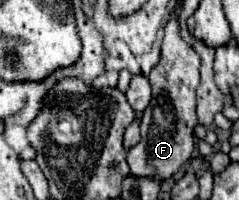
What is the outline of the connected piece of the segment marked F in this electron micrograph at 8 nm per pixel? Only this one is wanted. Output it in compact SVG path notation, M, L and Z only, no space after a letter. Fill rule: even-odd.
M175 16L165 24L161 42L161 62L149 74L153 98L141 116L141 142L127 152L131 176L147 176L153 180L171 178L193 152L193 128L197 126L195 114L195 88L199 84L199 56L181 40L179 22Z

